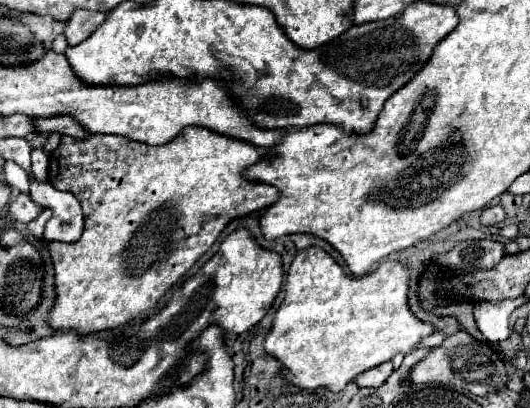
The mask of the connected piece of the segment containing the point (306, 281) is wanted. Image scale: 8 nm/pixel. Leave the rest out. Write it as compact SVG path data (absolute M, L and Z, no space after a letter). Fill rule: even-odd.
M317 247L299 251L289 267L285 299L279 311L275 313L273 327L265 339L265 351L281 361L281 365L289 371L289 383L301 389L345 389L345 385L353 381L359 373L377 367L385 361L391 361L397 353L411 353L423 337L435 331L431 323L417 319L409 307L409 277L411 267L399 261L383 261L373 273L353 277L347 275L329 253Z

